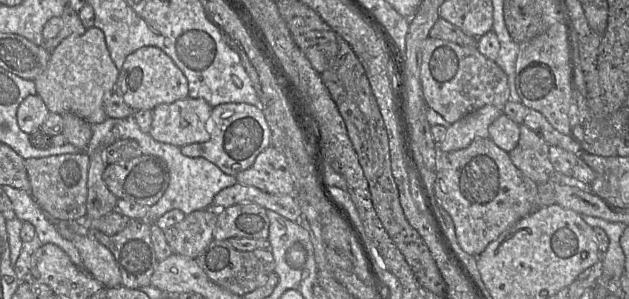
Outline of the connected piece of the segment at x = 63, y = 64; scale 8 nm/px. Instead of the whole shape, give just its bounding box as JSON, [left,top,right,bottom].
[34,27,119,124]

